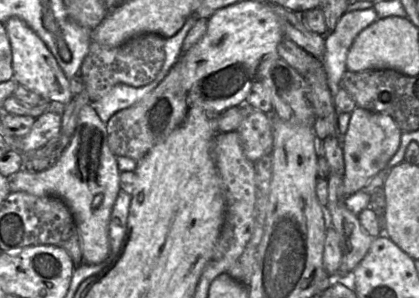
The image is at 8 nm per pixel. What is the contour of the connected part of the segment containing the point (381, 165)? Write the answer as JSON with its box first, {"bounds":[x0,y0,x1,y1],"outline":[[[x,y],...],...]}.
{"bounds":[342,107,402,198],"outline":[[[356,107],[351,113],[348,130],[342,137],[345,162],[342,188],[345,198],[361,191],[371,178],[387,168],[399,148],[401,134],[402,131],[390,116]]]}

